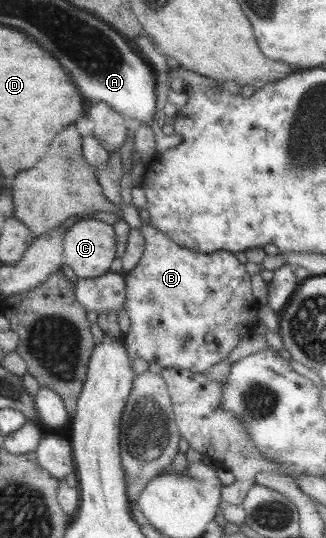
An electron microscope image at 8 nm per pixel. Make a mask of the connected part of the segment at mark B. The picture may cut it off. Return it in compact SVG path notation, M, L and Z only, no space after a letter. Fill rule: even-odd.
M142 223L139 229L140 233L142 233L142 239L144 239L144 250L142 250L142 256L138 264L126 273L125 279L124 305L130 319L129 330L123 335L127 347L126 351L131 359L140 357L142 361L157 363L162 368L176 367L203 374L215 363L222 361L222 359L227 359L228 354L236 347L240 338L244 337L244 335L252 334L255 326L259 323L259 319L256 317L258 303L251 294L250 277L246 273L246 267L236 259L231 251L218 250L210 253L202 253L200 251L186 249L186 247L180 247L178 243L170 241L166 235L162 235L160 231L156 231L150 224Z

